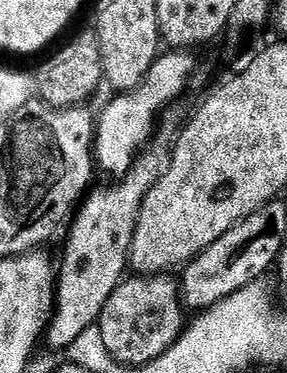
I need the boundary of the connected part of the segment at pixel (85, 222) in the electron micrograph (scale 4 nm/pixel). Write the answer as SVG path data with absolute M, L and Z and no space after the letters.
M160 136L145 149L128 176L120 182L110 183L113 184L110 188L94 187L76 209L68 225L65 257L59 260L55 303L47 325L47 344L49 340L51 347L68 350L71 342L75 342L83 330L94 327L101 317L103 306L107 306L107 298L111 298L126 275L141 204L168 168L171 159L171 140Z

